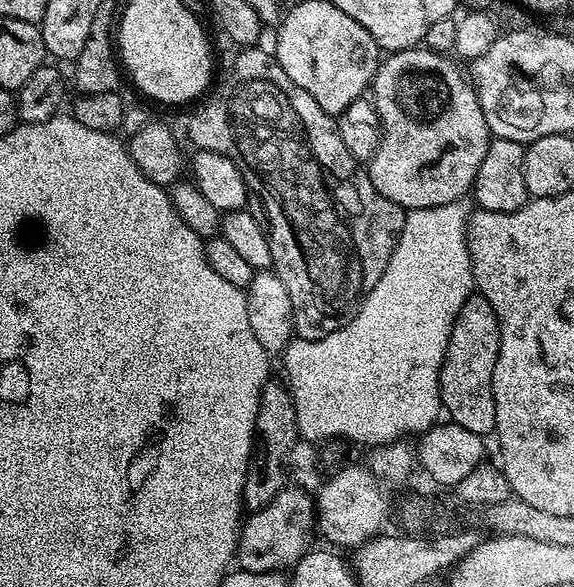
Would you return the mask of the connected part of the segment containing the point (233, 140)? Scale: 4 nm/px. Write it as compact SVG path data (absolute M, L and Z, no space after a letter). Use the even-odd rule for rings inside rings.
M253 46L238 52L240 55L232 61L231 68L223 75L223 80L220 83L218 80L210 88L209 94L198 104L200 107L192 113L191 120L187 123L187 135L191 138L192 148L221 153L229 157L229 161L233 161L237 169L247 171L245 179L251 179L250 187L255 187L255 191L263 191L263 199L267 199L267 211L271 211L271 227L275 227L275 235L271 235L271 239L275 239L275 255L271 258L271 267L275 275L281 277L281 285L285 285L289 293L289 301L295 318L294 334L301 339L320 339L329 331L336 331L346 325L359 312L360 305L373 289L373 285L381 281L381 273L385 273L385 265L389 265L389 257L403 232L407 211L393 201L381 197L381 193L377 193L377 189L369 182L366 174L359 175L355 179L357 161L351 156L349 149L345 149L345 141L341 141L336 120L327 115L325 109L321 109L321 105L317 105L317 101L313 101L313 97L305 93L305 89L289 81L289 73L281 69L281 65L275 60L270 50L259 50L258 46Z

